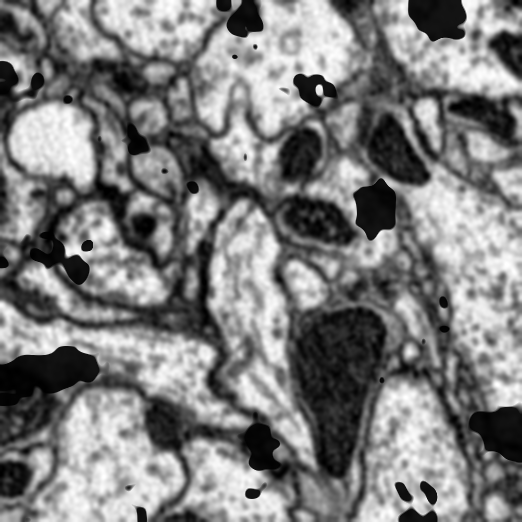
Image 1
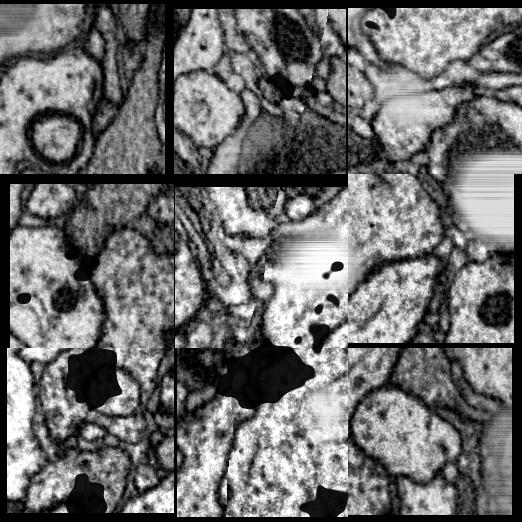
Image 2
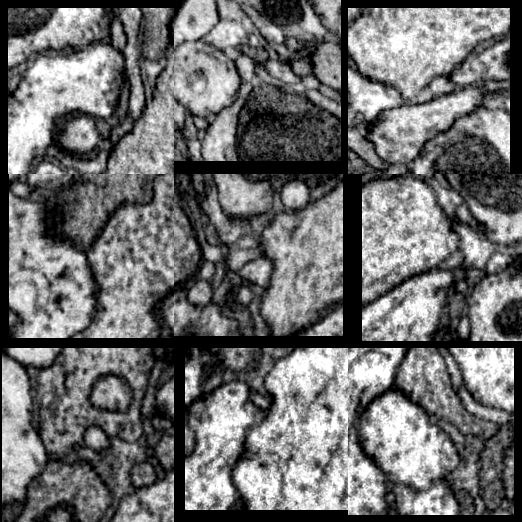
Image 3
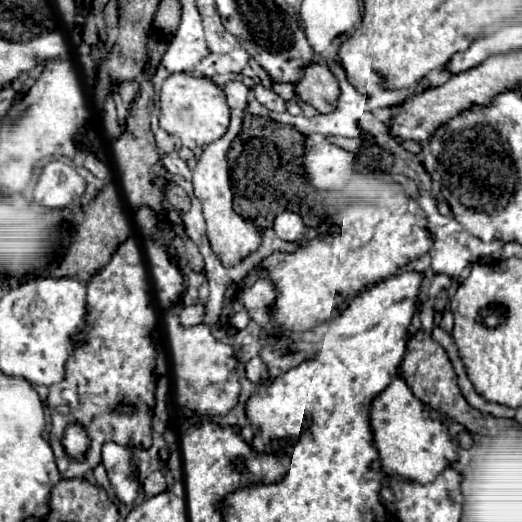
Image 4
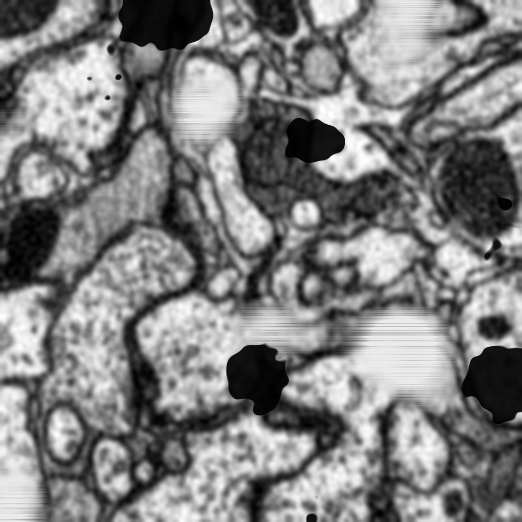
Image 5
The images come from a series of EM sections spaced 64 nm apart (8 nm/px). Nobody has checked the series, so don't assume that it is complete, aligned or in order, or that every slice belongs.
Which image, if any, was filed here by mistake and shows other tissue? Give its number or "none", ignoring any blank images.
1

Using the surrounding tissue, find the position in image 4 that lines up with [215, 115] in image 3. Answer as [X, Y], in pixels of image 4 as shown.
[207, 145]

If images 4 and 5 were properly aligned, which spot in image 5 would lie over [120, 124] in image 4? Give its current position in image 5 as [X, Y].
[142, 105]

